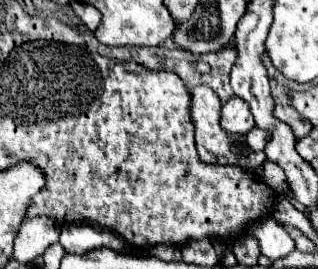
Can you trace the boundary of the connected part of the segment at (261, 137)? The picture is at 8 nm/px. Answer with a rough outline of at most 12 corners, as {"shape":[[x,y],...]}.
{"shape":[[258,126],[246,134],[246,142],[254,152],[264,150],[270,132]]}

